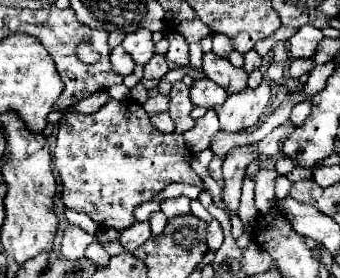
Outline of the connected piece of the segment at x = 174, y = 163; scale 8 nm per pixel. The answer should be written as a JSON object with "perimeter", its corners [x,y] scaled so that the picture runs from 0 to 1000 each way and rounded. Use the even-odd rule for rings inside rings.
{"perimeter":[[[321,356],[274,414],[191,414],[174,435],[162,601],[174,615],[191,745],[256,766],[291,817],[368,824],[385,752],[450,723],[491,665],[591,665],[562,608],[562,543],[521,478],[479,478],[438,442],[432,399],[397,363]]]}

